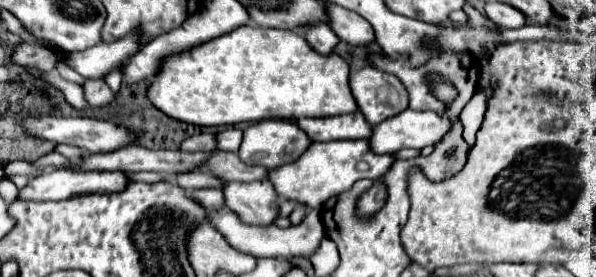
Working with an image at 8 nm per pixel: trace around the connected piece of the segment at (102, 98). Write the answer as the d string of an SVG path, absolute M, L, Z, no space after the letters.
M85 79L83 81L83 95L85 95L85 101L89 105L105 105L113 99L113 91L107 87L107 83L103 79Z

